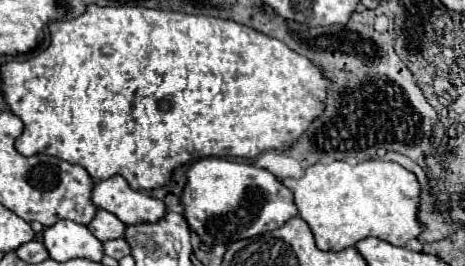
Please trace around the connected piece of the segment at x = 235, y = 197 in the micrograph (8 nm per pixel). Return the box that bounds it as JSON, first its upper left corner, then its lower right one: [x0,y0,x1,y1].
[181,157,299,247]

